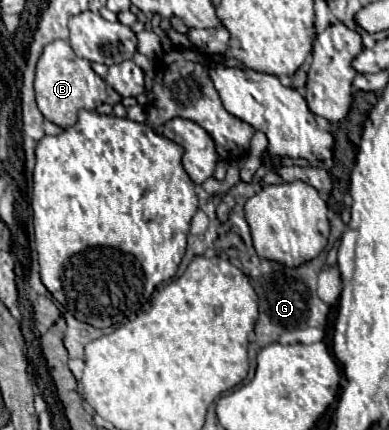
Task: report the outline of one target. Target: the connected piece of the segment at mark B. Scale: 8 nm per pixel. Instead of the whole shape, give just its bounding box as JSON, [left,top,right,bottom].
[34,40,106,128]

